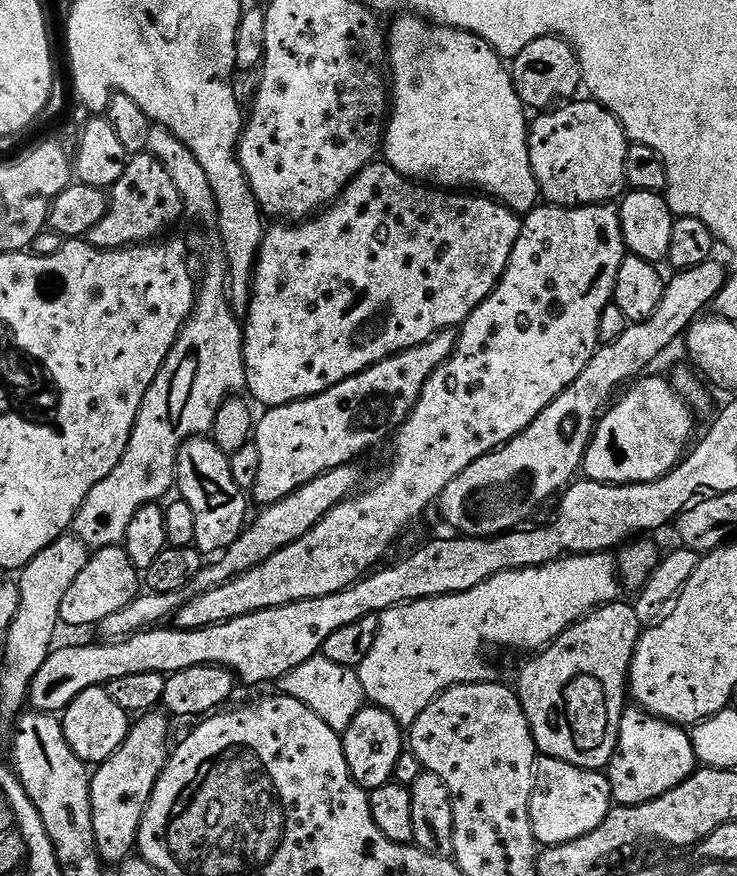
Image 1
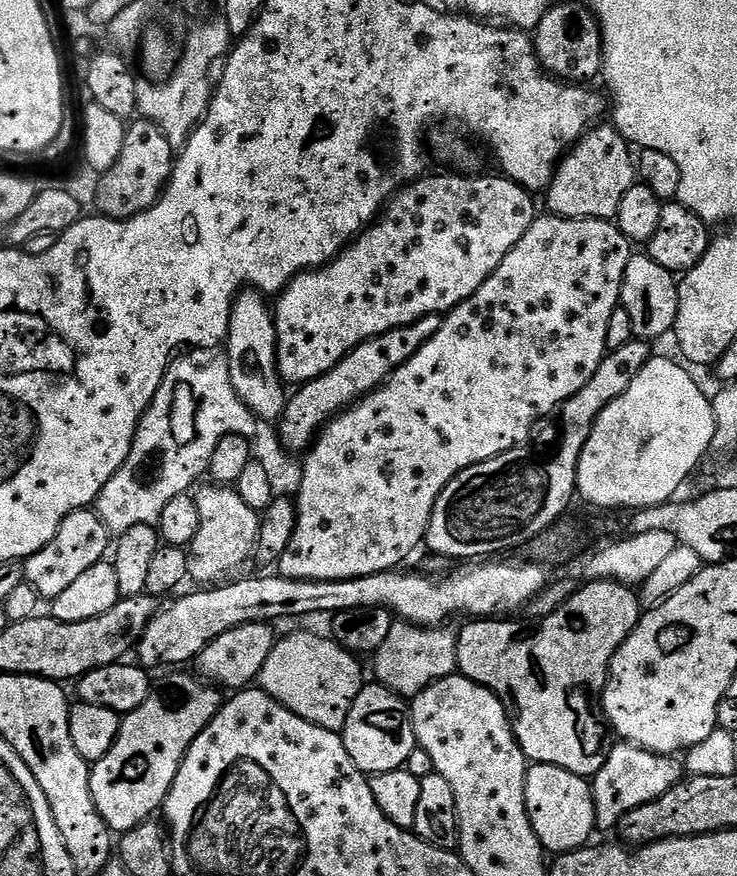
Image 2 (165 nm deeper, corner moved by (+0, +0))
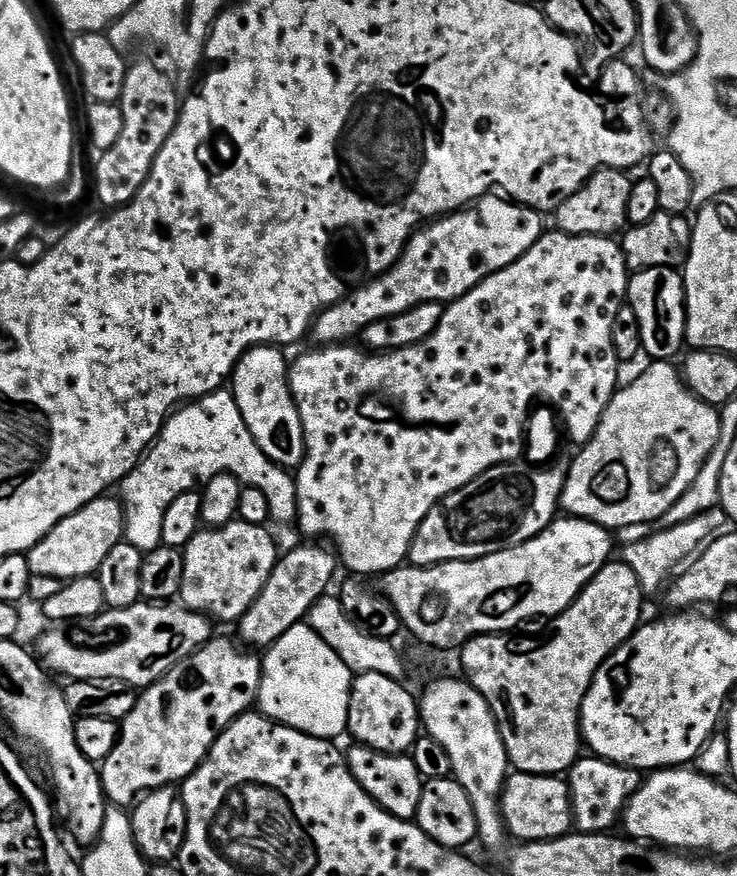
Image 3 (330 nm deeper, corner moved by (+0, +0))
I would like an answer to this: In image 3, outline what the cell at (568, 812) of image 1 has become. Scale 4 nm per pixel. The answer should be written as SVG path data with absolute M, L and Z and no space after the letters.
M513 771L504 784L504 797L500 799L500 808L504 812L504 827L517 836L517 841L556 840L573 831L572 795L568 793L568 781L560 776L535 776L525 772Z

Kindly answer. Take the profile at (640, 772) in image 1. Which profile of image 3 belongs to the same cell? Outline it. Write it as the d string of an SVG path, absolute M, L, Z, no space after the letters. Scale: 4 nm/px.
M585 755L576 761L566 773L568 793L572 795L572 822L577 833L599 836L613 831L621 823L624 808L640 789L642 776L635 768L601 760L598 756Z

